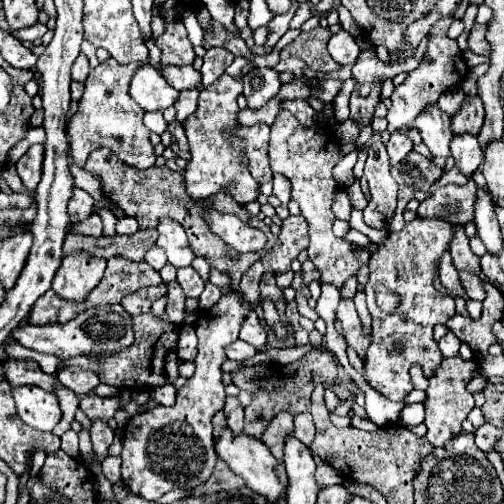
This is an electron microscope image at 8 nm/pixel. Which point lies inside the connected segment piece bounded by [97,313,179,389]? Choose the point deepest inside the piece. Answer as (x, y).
(143, 365)

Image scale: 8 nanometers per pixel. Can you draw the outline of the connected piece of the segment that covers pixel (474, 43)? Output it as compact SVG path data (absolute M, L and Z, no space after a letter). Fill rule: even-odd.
M475 25L469 33L469 49L477 55L489 55L489 41L485 41L485 29L489 29L489 25Z

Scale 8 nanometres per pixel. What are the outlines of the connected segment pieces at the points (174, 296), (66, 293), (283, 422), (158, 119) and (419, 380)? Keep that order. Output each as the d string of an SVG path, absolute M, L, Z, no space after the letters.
M171 281L169 285L169 293L167 293L167 317L171 323L175 325L183 325L183 319L185 319L185 295L183 295L183 289L179 287L177 281Z
M69 253L63 257L61 267L53 277L51 289L65 299L81 301L97 285L105 271L101 257L89 257L85 253Z
M279 413L277 417L273 417L265 433L261 435L261 441L271 449L271 453L279 461L283 459L283 439L287 437L289 431L293 431L293 417L289 413Z
M151 111L151 113L147 113L147 115L145 115L145 125L149 125L149 129L151 129L153 133L159 133L159 135L167 129L167 123L165 123L161 111Z
M413 365L410 369L411 382L415 389L425 391L428 387L428 379L423 375L419 365Z

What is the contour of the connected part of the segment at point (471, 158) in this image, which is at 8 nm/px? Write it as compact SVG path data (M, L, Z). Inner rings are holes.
M467 133L453 137L451 155L455 159L457 169L465 177L471 177L479 169L479 165L483 161L483 149L479 147L477 137L475 135L467 135Z

